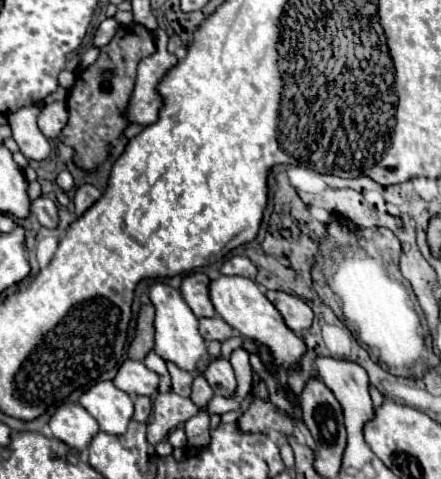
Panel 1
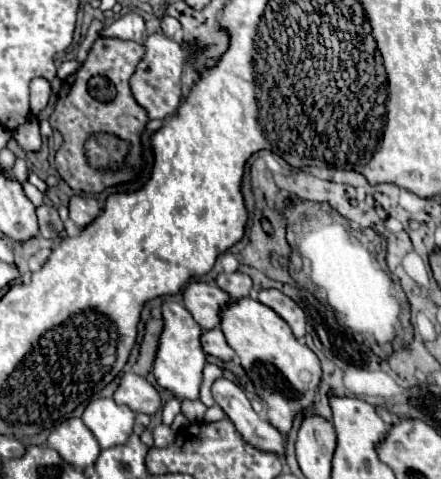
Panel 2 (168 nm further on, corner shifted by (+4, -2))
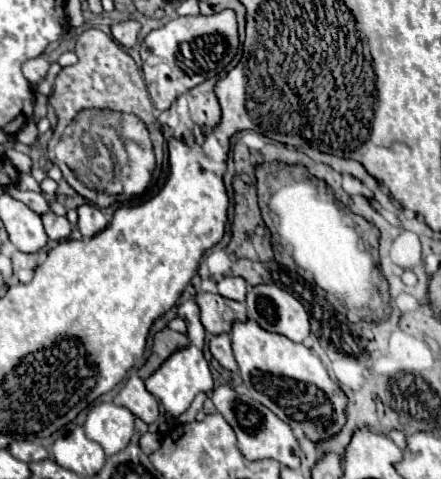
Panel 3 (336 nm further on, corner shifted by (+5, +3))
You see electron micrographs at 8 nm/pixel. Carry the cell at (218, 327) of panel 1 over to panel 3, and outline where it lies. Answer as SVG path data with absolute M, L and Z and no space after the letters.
M228 334L212 336L212 340L210 340L210 352L220 362L220 366L224 366L226 370L238 372L238 366L236 366L234 354L232 354L232 342L230 342Z

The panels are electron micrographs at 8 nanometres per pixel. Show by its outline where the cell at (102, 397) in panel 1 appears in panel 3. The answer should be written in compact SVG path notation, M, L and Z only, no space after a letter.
M98 404L88 412L84 432L112 456L128 446L134 434L134 414L116 404Z

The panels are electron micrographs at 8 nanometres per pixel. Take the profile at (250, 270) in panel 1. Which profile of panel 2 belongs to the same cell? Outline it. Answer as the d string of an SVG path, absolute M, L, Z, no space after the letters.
M235 271L235 273L219 273L217 275L217 285L227 291L231 295L231 299L241 299L245 295L249 295L253 283L251 283L251 277L241 273L241 271Z

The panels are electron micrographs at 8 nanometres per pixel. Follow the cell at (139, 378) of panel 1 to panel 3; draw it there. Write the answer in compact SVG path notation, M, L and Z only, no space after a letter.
M132 374L124 388L114 396L116 406L126 406L136 418L144 420L146 424L152 424L160 416L158 400L146 390L144 380L138 374Z

